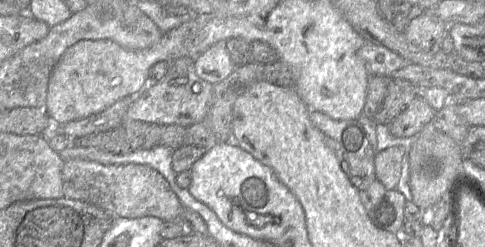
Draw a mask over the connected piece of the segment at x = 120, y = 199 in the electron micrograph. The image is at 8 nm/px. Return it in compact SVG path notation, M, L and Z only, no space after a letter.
M70 159L62 169L63 195L93 203L117 217L153 216L163 222L183 221L184 207L163 175L147 165L104 165L84 159Z

